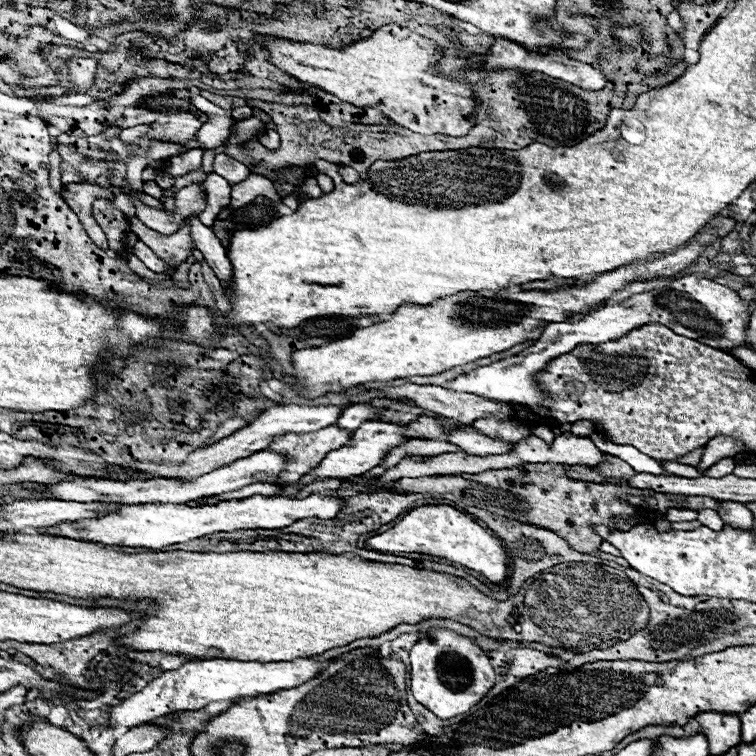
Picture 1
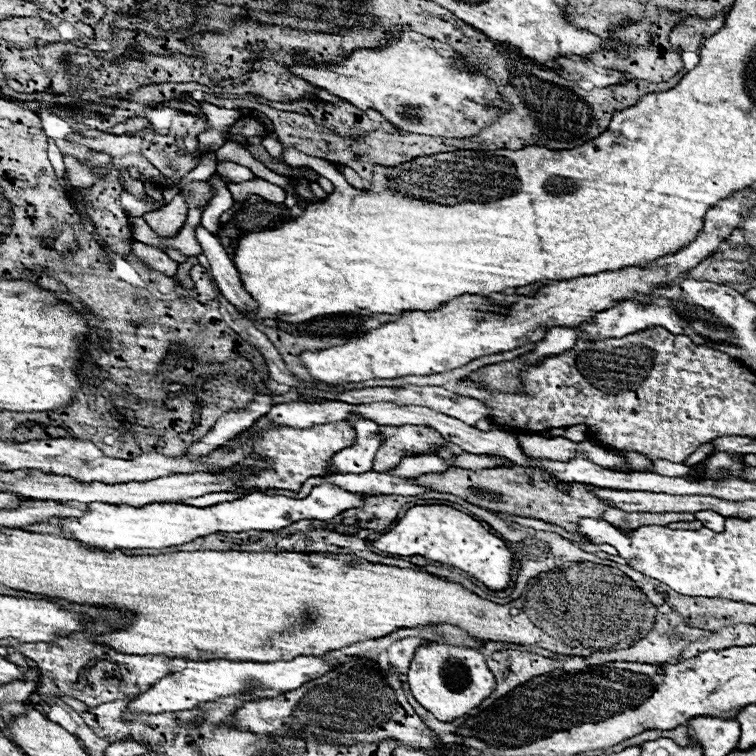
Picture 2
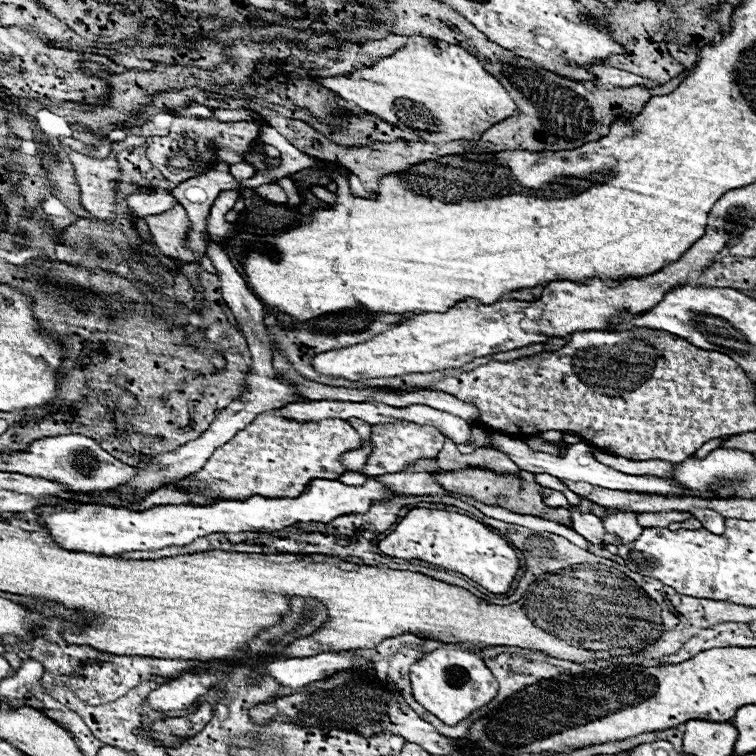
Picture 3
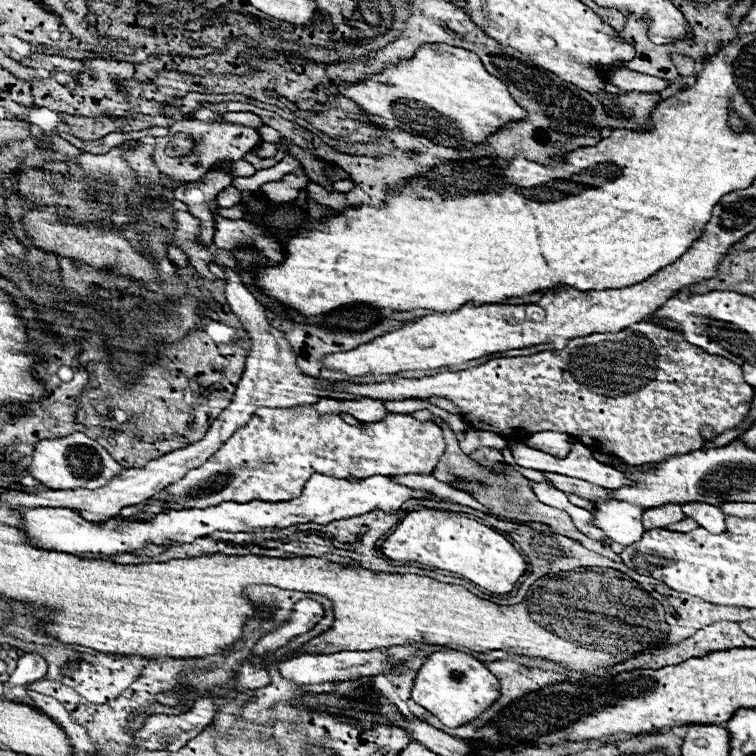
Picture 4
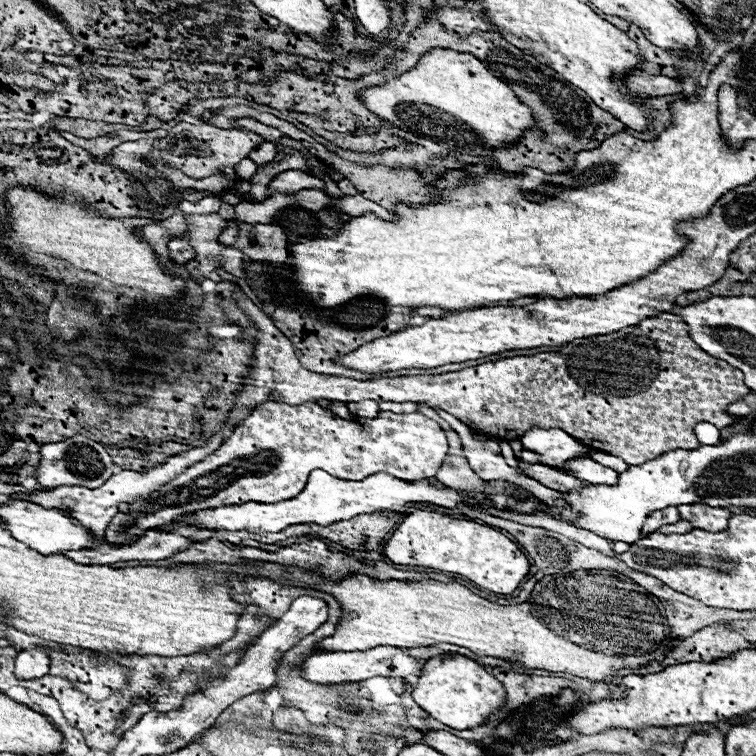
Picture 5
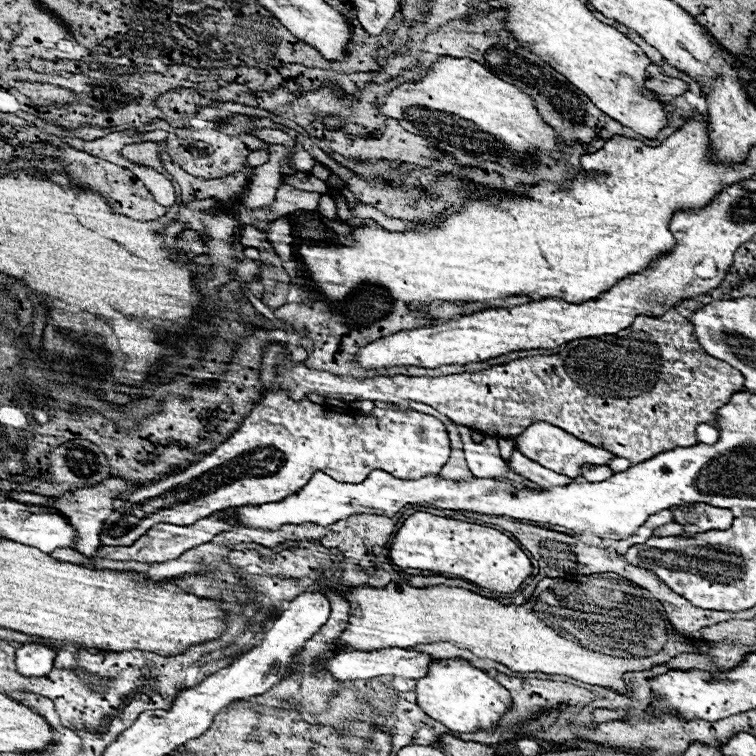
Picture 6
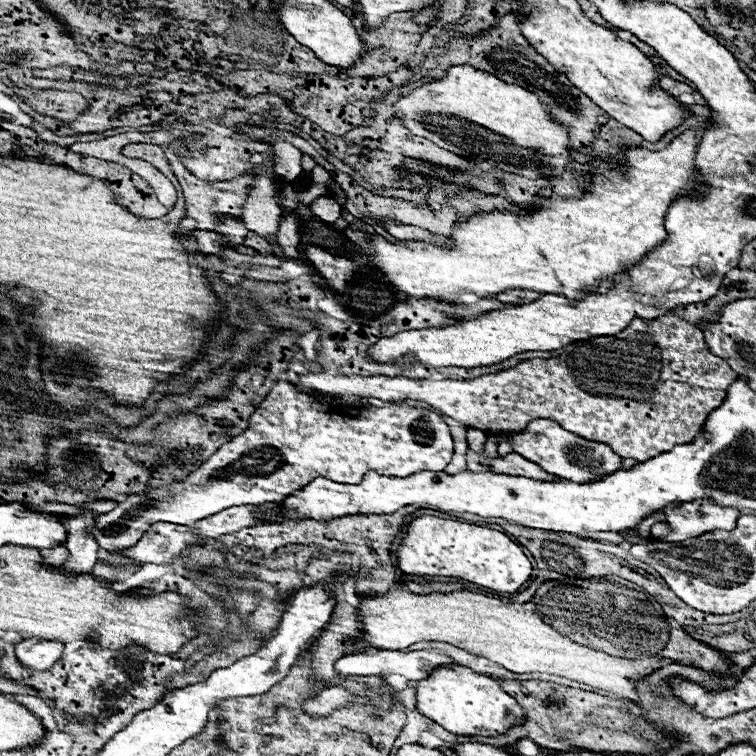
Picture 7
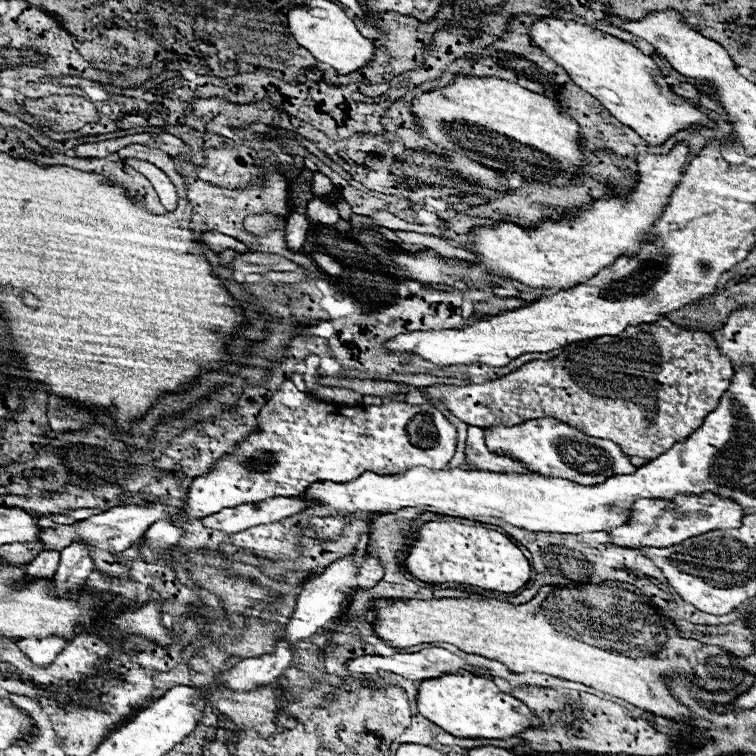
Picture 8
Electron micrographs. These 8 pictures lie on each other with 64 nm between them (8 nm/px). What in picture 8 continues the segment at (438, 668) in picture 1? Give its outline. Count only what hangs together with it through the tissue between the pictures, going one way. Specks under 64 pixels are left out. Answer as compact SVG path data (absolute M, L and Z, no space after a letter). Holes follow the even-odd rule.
M468 672L444 674L440 678L424 680L418 688L418 710L424 718L446 730L456 738L514 738L528 728L540 728L542 720L524 702L512 694L502 692L492 678L474 676Z

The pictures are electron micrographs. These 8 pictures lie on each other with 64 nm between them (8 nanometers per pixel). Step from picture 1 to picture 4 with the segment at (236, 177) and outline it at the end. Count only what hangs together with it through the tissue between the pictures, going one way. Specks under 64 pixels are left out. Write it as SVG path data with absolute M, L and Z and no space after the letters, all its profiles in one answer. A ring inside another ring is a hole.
M240 160L240 162L232 162L232 174L234 176L252 176L256 172L256 168L250 164L250 162L246 162L246 160Z

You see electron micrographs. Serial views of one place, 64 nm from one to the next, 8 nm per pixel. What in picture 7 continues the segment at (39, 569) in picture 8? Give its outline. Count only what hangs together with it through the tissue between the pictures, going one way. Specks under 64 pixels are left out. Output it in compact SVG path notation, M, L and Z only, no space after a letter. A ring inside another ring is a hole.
M56 546L56 548L46 548L46 550L40 550L40 556L42 556L42 562L44 566L48 568L58 568L64 564L66 556L68 556L68 550L64 546Z

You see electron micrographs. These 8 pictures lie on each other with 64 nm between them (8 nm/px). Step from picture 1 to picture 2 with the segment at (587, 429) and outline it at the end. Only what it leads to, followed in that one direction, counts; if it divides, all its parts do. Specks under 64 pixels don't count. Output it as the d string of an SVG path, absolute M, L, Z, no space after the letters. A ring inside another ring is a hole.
M584 425L572 426L566 429L564 437L573 442L582 442L589 438L587 428Z

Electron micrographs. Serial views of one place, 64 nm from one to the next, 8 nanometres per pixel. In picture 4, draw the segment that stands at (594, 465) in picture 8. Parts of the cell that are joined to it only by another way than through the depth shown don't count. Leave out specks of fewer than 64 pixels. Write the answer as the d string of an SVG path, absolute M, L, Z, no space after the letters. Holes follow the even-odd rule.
M532 432L524 442L526 446L544 450L546 454L552 454L554 458L566 458L574 444L572 438L564 432Z

